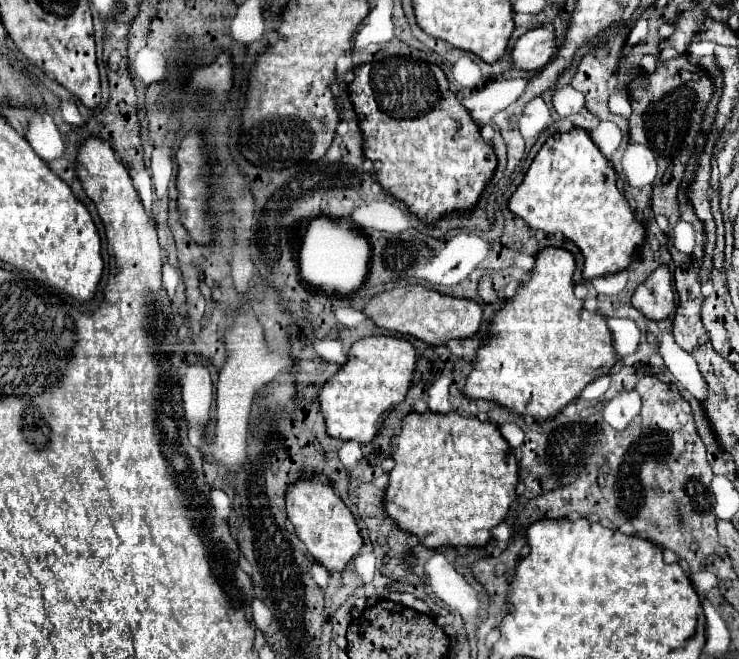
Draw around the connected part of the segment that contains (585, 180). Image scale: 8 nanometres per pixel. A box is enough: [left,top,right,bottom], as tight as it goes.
[509,127,645,281]

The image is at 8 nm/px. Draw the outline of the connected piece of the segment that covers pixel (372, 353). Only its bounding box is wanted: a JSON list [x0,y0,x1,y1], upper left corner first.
[319,337,417,443]

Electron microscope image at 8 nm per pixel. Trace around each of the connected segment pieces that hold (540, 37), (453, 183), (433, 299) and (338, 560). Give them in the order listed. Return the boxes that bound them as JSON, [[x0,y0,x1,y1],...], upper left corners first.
[[513,27,559,69],[349,57,497,227],[365,285,483,345],[287,479,363,573]]

